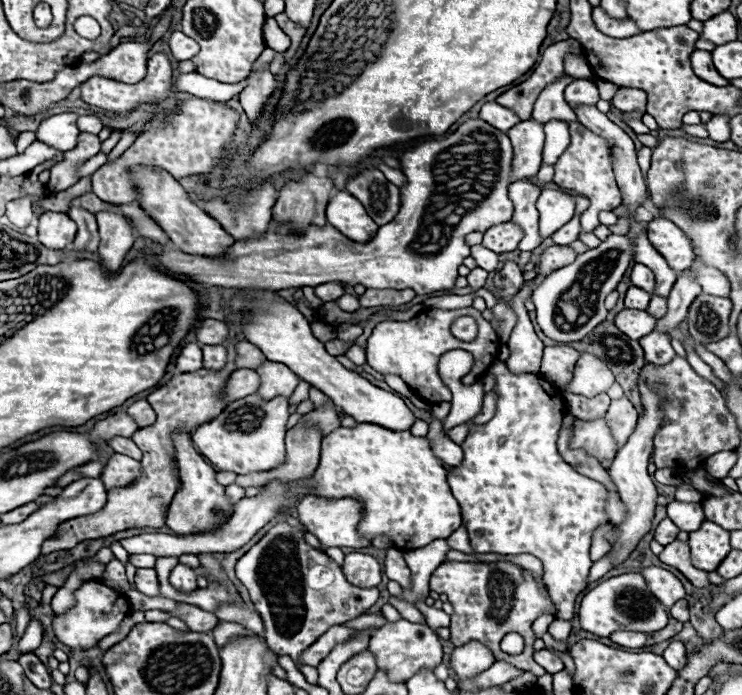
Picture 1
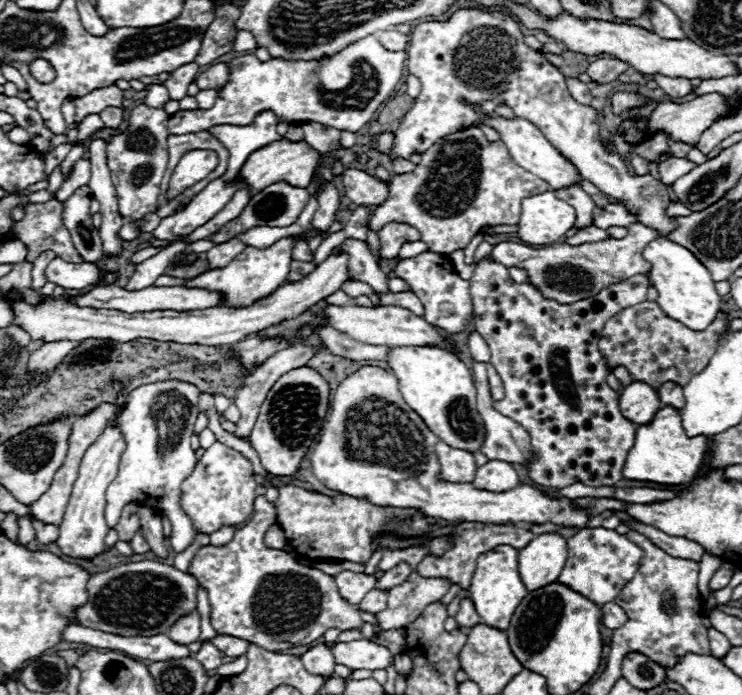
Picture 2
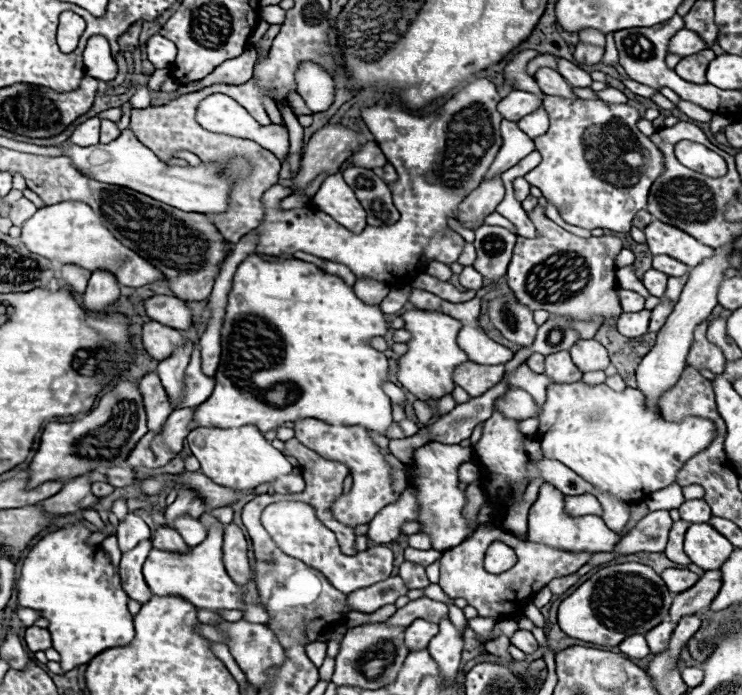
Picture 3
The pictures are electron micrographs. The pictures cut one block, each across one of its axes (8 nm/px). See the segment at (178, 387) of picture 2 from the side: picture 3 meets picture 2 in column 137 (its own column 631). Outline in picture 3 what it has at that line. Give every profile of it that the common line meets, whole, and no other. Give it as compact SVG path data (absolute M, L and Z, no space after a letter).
M582 382L550 384L548 400L540 414L536 408L526 410L524 398L528 396L522 392L506 392L496 404L508 418L540 418L538 440L544 458L560 460L584 480L624 502L644 500L652 492L672 486L684 462L692 458L696 450L704 450L714 438L710 420L686 418L684 422L666 422L644 406L644 398L636 388L614 392L606 384L592 388Z

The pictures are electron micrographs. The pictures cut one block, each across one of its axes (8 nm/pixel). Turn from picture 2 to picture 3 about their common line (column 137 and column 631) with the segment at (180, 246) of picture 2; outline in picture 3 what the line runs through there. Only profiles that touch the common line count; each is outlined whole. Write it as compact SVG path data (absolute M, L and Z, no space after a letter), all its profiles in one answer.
M632 266L618 268L618 270L616 270L616 282L618 282L618 288L636 290L640 296L648 298L648 290L646 290L646 288L644 288L644 284L636 278L636 274L634 274L634 268L632 268Z

